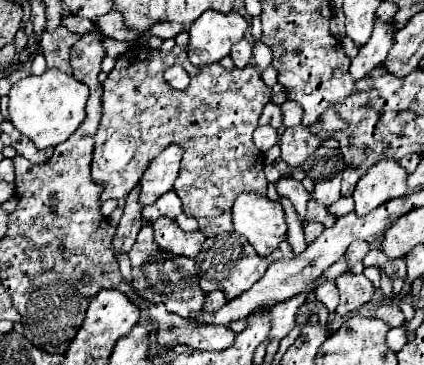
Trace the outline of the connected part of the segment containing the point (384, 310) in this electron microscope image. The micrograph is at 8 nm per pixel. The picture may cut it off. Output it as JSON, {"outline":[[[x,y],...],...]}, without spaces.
{"outline":[[[387,301],[383,303],[379,309],[377,309],[377,317],[383,319],[387,325],[391,327],[401,327],[405,323],[403,319],[403,311],[399,309],[399,305],[395,305],[393,301]]]}

